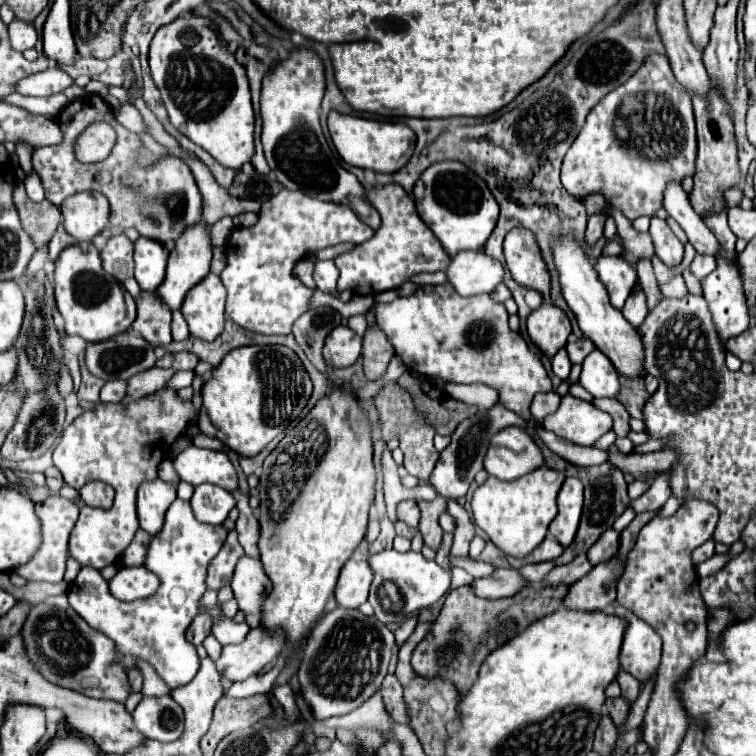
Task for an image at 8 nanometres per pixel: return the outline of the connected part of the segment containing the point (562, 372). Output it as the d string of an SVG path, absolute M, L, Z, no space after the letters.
M560 349L560 351L552 357L552 371L554 371L560 379L568 379L570 367L572 367L572 363L570 363L570 359L568 359L566 349Z

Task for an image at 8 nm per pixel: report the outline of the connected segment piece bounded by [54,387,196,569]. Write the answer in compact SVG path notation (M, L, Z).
M160 389L156 393L150 393L146 397L134 399L124 397L118 403L96 403L92 409L86 409L80 417L74 419L74 423L64 431L58 445L54 447L54 465L60 469L64 481L76 490L92 480L104 481L114 487L116 499L112 509L90 509L82 507L80 517L70 533L70 553L80 565L88 565L94 569L102 569L106 565L112 565L122 551L130 545L134 533L138 531L138 517L136 517L136 491L144 481L154 481L158 475L158 465L162 459L166 459L170 445L184 433L184 429L190 425L190 421L196 417L196 407L192 401L184 401L178 397L176 389Z

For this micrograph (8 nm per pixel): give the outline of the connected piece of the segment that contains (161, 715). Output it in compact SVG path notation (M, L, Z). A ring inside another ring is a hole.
M144 697L134 709L136 727L156 741L176 741L184 731L182 707L170 697Z

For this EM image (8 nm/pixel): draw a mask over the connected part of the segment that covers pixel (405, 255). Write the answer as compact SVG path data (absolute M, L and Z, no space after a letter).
M400 185L374 187L372 191L366 191L366 197L380 211L382 225L370 241L360 243L352 251L342 253L334 259L340 271L338 291L352 289L352 293L356 295L372 295L396 289L418 273L434 273L448 269L452 259L442 249L440 241L434 239L434 233L420 219L414 199L404 193Z

